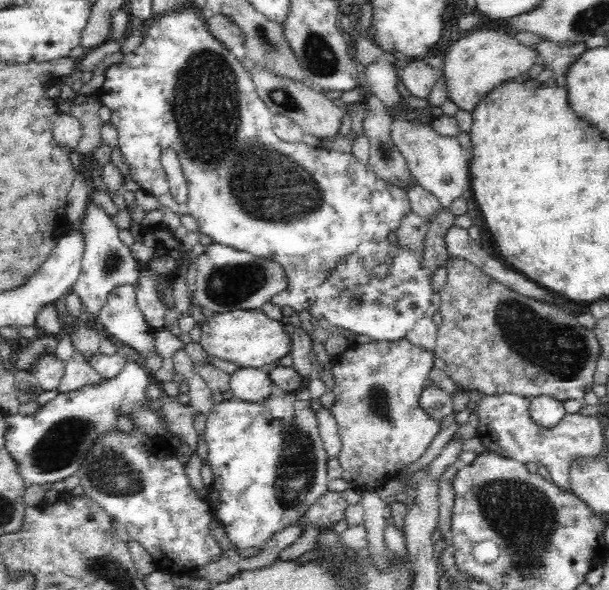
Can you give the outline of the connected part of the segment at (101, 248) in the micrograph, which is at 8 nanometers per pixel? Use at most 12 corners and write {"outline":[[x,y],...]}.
{"outline":[[88,201],[71,290],[96,318],[112,289],[140,268],[112,216]]}

